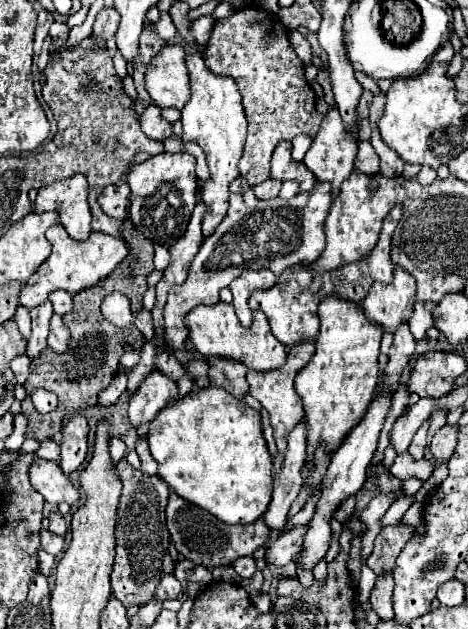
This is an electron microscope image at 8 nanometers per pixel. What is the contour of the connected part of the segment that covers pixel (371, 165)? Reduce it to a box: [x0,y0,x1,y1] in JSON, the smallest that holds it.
[354,140,378,176]

